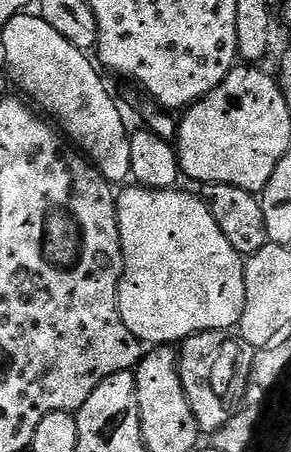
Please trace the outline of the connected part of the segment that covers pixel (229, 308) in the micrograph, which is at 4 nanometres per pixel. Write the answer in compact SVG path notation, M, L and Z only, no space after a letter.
M126 186L117 193L118 234L122 247L122 277L118 309L124 326L146 346L174 346L197 332L237 329L244 314L244 258L224 238L212 210L201 195L174 188Z

